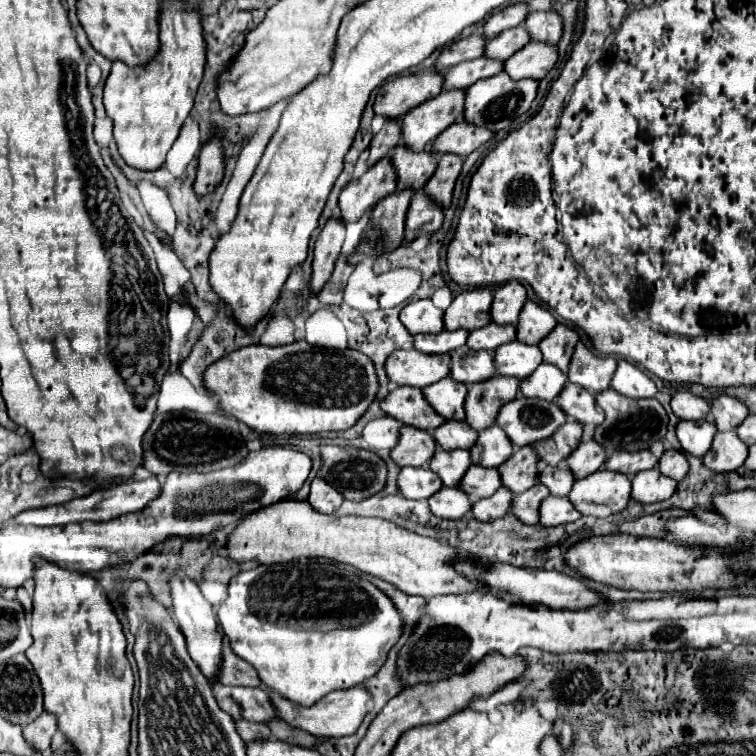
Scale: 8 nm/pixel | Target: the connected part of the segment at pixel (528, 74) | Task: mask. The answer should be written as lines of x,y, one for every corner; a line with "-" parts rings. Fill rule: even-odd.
528,42
524,48
520,48
504,62
504,72
508,72
508,76
512,76
514,80
542,80
548,74
548,70
556,64
556,58
556,46

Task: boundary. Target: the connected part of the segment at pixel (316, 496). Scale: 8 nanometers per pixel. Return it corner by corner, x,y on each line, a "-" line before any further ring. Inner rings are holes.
314,478
312,480
308,502
318,512
322,512
322,514
334,514
340,508
342,500
344,498
340,496
340,492
336,492
326,480
322,480
322,478

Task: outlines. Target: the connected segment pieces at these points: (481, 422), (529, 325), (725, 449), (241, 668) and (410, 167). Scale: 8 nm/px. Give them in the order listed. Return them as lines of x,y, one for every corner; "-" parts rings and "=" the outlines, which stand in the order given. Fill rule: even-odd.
492,376
488,380
468,386
468,396
464,402
466,422
476,430
484,430
496,422
498,410
508,400
518,396
518,380
514,376
=
526,302
516,326
516,340
524,344
538,344
552,328
556,318
536,302
=
716,432
712,448
704,454
702,462
714,472
738,470
748,456
748,446
736,436
736,432
=
228,644
222,650
218,682
226,686
260,686
260,678
252,668
252,664
248,664
246,660
240,660
240,656
236,656
232,648
228,648
=
396,146
390,162
396,168
396,190
418,192
424,188
424,184
436,170
436,160
428,150
410,152
408,148

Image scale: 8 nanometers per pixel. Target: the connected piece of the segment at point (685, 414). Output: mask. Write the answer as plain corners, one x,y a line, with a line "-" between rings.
692,392
674,394
670,400
670,406
680,420
702,420
702,418
708,418
708,412
710,412
708,402
702,400
700,396
694,396

